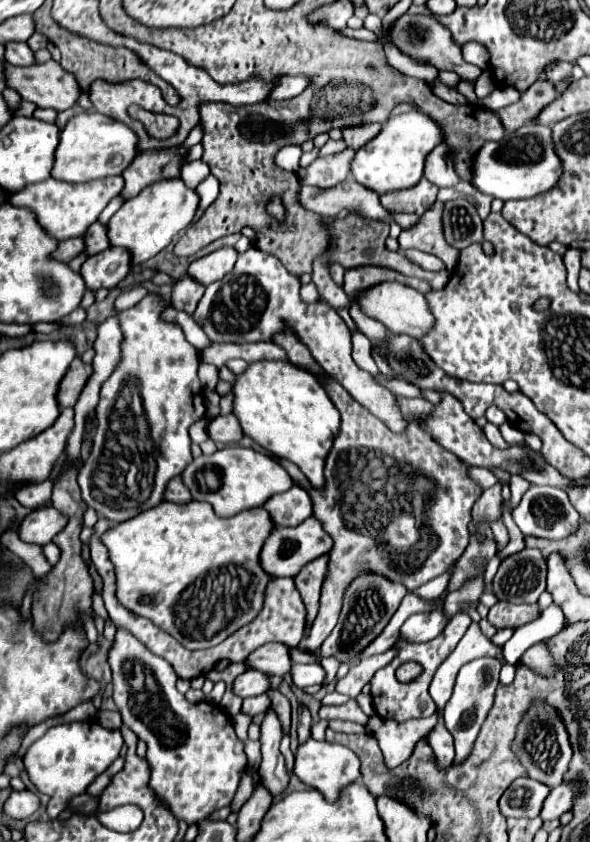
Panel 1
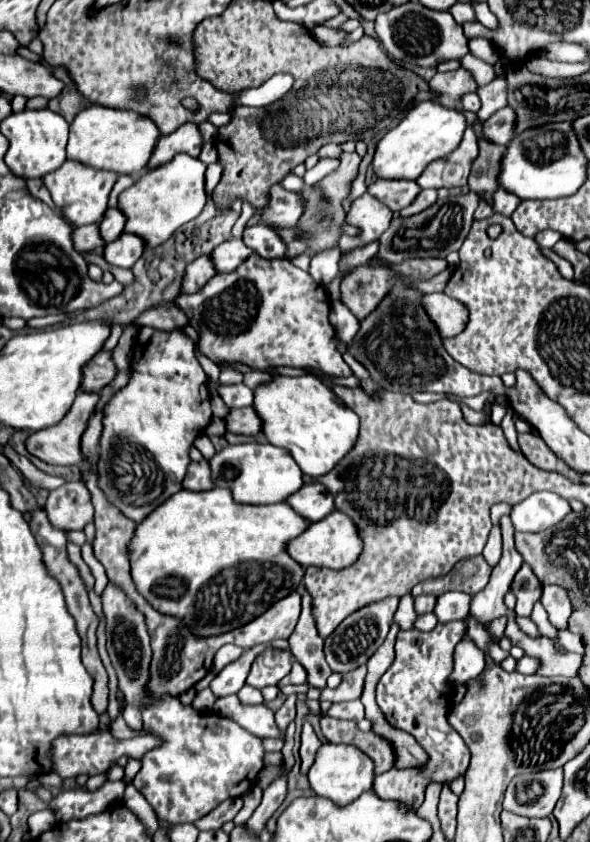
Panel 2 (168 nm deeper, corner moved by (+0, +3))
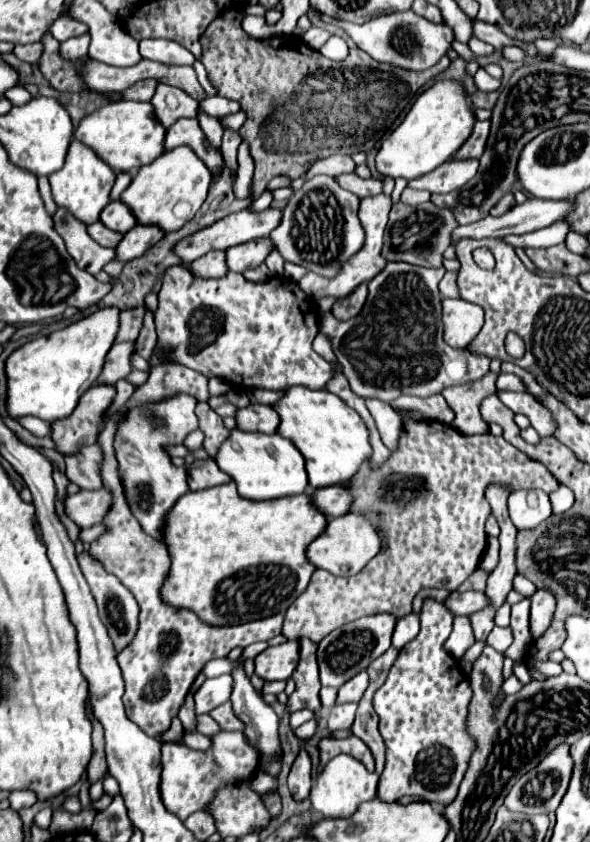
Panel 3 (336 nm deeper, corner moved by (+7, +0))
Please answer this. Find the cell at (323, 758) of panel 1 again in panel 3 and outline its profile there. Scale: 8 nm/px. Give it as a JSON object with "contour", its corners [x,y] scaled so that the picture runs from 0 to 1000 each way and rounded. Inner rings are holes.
{"contour":[[[569,897],[566,901],[556,904],[556,909],[549,911],[549,916],[536,923],[536,930],[525,939],[525,951],[529,951],[529,961],[553,970],[553,973],[573,973],[573,970],[593,970],[603,958],[614,951],[634,949],[637,947],[637,937],[641,937],[641,918],[627,918],[620,916],[620,911],[603,904],[593,897]]]}

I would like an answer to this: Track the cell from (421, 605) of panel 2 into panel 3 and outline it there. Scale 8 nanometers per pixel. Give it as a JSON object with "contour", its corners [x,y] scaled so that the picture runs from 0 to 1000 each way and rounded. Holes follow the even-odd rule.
{"contour":[[[725,711],[710,730],[712,752],[692,766],[678,771],[671,787],[661,795],[654,811],[634,825],[634,842],[644,852],[644,873],[654,885],[654,911],[644,920],[641,947],[647,951],[671,951],[685,944],[712,944],[729,954],[756,958],[776,942],[783,923],[793,913],[793,904],[807,887],[807,880],[790,868],[793,835],[800,830],[800,818],[793,802],[780,795],[776,785],[753,773],[753,761],[766,749],[769,730],[749,716]]]}

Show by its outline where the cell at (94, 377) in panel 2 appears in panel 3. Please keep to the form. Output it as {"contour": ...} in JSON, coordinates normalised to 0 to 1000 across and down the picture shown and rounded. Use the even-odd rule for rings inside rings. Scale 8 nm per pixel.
{"contour":[[[224,405],[197,407],[190,412],[190,417],[183,419],[183,426],[176,431],[176,441],[173,441],[166,455],[193,457],[200,450],[210,450],[224,441],[224,431],[220,431],[224,419],[227,419],[227,407]]]}

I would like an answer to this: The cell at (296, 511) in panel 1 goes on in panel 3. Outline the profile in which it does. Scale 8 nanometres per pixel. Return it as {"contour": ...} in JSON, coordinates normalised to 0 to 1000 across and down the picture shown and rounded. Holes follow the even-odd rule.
{"contour":[[[563,576],[563,578],[549,578],[549,581],[539,581],[529,586],[536,593],[536,602],[542,607],[549,607],[549,612],[556,612],[559,616],[563,614],[576,614],[583,609],[593,609],[593,602],[597,602],[597,586],[580,578],[580,576]]]}

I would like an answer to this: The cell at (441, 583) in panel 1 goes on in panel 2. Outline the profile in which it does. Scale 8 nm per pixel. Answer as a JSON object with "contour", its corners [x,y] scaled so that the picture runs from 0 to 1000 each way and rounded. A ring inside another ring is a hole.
{"contour":[[[697,705],[683,708],[676,715],[676,722],[669,727],[669,739],[676,741],[680,748],[690,748],[690,746],[702,746],[707,733],[702,723],[702,709]]]}

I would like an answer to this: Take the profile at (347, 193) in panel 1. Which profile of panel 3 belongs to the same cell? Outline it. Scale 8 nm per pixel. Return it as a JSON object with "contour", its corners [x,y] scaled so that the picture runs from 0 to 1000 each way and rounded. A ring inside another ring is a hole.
{"contour":[[[454,246],[454,248],[444,251],[444,253],[427,253],[424,248],[414,248],[414,251],[393,253],[393,255],[383,255],[380,260],[373,260],[373,262],[366,262],[366,265],[359,265],[359,267],[339,272],[339,274],[332,274],[332,277],[325,277],[325,279],[319,279],[319,281],[312,281],[308,286],[302,286],[302,289],[295,291],[295,300],[308,308],[308,312],[325,312],[325,310],[339,308],[342,303],[349,303],[356,296],[376,296],[376,298],[383,298],[386,293],[417,289],[417,286],[424,286],[424,284],[454,281],[458,274],[471,270],[475,260],[478,260],[478,251],[461,248],[461,246]]]}

